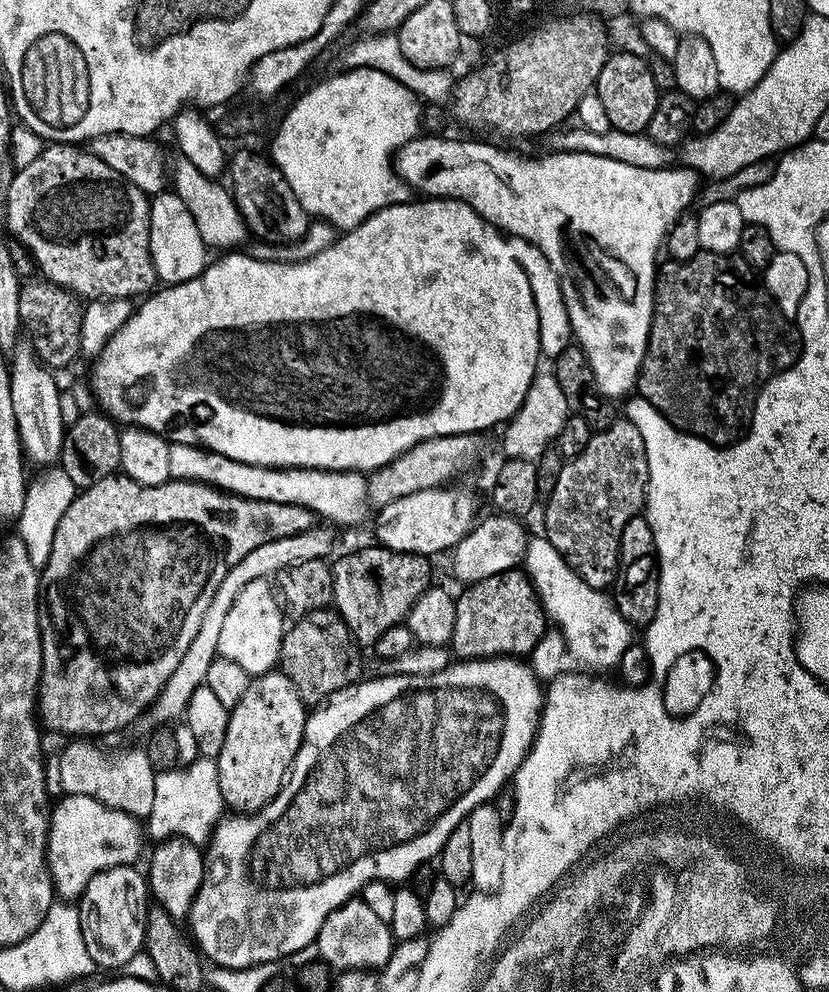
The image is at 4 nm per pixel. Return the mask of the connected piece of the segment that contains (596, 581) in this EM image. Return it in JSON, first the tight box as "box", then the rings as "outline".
{"box":[543,418,648,589],"outline":[[[619,418],[613,424],[608,424],[604,429],[593,431],[590,442],[581,452],[576,453],[567,461],[568,465],[561,470],[556,476],[556,485],[552,488],[552,493],[548,496],[548,505],[544,508],[544,528],[543,535],[554,546],[554,550],[558,550],[558,554],[562,554],[562,558],[580,575],[581,581],[589,589],[604,588],[616,579],[616,567],[620,564],[620,539],[622,538],[622,530],[626,526],[626,522],[630,522],[630,518],[641,515],[642,509],[645,507],[645,496],[647,494],[648,484],[648,459],[646,458],[646,446],[642,442],[642,434],[638,434],[638,426],[634,426],[634,422],[630,422],[626,418]]]}

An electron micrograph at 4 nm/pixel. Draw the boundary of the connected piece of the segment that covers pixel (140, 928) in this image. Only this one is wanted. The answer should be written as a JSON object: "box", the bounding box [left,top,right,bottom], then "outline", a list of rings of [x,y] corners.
{"box":[82,864,150,969],"outline":[[[123,864],[102,870],[90,878],[82,897],[82,934],[86,950],[90,950],[92,963],[97,969],[120,968],[145,947],[144,925],[150,909],[150,889],[139,867]]]}

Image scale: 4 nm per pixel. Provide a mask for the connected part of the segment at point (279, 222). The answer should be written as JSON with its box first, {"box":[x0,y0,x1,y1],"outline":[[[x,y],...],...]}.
{"box":[230,152,310,240],"outline":[[[240,152],[233,160],[231,157],[230,172],[231,168],[230,191],[251,233],[253,231],[264,240],[300,240],[307,234],[310,223],[308,211],[302,202],[298,202],[294,190],[290,190],[290,182],[286,182],[284,175],[267,155]]]}

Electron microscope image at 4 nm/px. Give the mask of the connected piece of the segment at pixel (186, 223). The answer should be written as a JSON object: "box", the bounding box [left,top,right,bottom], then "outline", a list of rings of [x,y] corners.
{"box":[150,190,210,286],"outline":[[[165,190],[155,193],[150,203],[150,254],[159,279],[165,285],[171,286],[199,276],[209,263],[210,249],[204,243],[186,202],[182,202],[182,198],[178,198],[175,191]]]}

